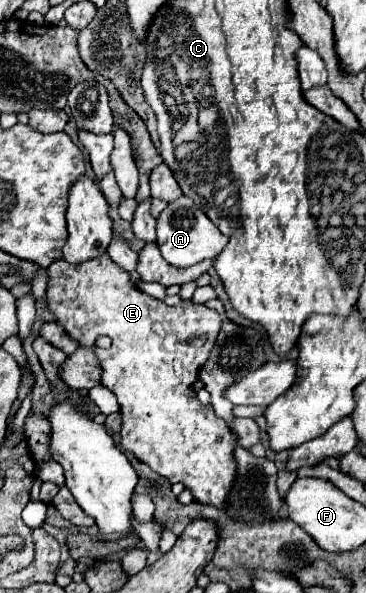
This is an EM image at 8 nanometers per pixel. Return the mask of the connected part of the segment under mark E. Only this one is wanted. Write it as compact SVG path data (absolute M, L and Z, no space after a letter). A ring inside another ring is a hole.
M107 253L77 265L65 261L63 257L53 261L53 265L47 267L47 305L55 315L57 325L61 325L81 347L91 349L97 355L103 371L101 385L111 389L121 405L121 447L147 463L159 475L169 477L171 483L181 481L187 489L193 491L197 501L223 507L235 479L235 437L227 423L221 421L221 417L217 417L211 407L205 407L197 399L193 389L197 373L203 361L207 361L219 333L219 313L195 301L181 301L177 307L169 307L163 301L153 299L151 295L137 289L129 273L121 269ZM99 335L109 335L113 339L109 349L95 345Z

